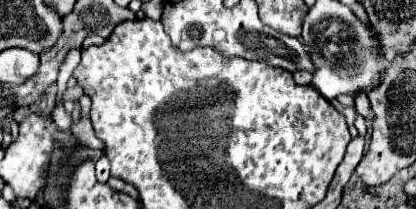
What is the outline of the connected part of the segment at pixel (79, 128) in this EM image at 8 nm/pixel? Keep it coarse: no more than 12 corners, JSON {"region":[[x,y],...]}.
{"region":[[80,97],[80,121],[72,133],[80,147],[102,149],[90,123],[90,97]]}

